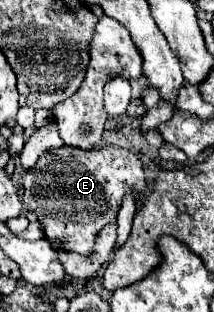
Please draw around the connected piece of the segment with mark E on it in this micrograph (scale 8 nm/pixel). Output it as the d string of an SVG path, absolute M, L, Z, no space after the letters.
M59 146L37 160L25 174L23 188L23 204L39 216L51 246L79 254L91 254L99 230L117 222L117 210L127 194L143 196L147 192L139 158L119 146L101 146L89 152Z

